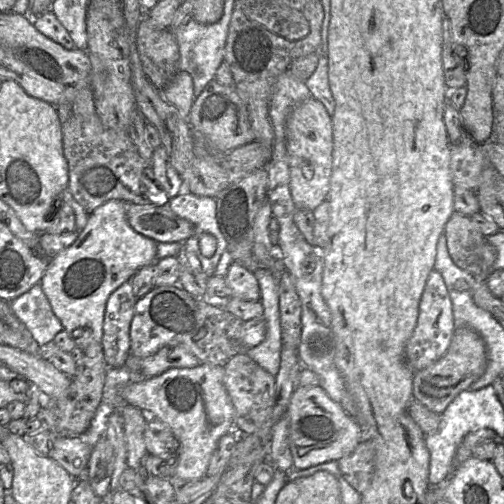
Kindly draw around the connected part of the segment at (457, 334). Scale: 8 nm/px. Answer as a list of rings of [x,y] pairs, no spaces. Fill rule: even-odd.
[[[456,328],[446,353],[432,365],[414,373],[413,400],[441,414],[459,393],[470,390],[471,384],[486,371],[487,363],[486,346],[482,337],[470,328]]]

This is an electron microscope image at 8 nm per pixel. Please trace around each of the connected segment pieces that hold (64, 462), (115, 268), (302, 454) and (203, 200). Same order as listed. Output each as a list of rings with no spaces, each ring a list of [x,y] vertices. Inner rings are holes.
[[[57,436],[52,442],[48,456],[61,465],[73,478],[87,479],[88,463],[93,447],[80,437]]]
[[[113,199],[89,214],[77,239],[49,260],[39,284],[63,329],[87,356],[95,357],[103,352],[103,321],[109,296],[139,269],[155,263],[157,244],[130,226],[125,201]]]
[[[319,385],[295,388],[286,413],[290,422],[289,446],[296,470],[338,461],[349,455],[362,440],[359,424]]]
[[[183,190],[170,198],[167,204],[177,216],[194,225],[194,234],[184,242],[184,248],[196,254],[202,271],[208,277],[213,276],[221,255],[228,248],[218,224],[215,197],[198,196]],[[205,233],[211,234],[217,241],[216,250],[211,256],[204,256],[200,251],[200,237]]]

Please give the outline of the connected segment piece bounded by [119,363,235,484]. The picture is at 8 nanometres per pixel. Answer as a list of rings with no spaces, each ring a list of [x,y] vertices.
[[[200,363],[193,368],[171,368],[164,373],[126,385],[119,396],[151,417],[167,424],[180,442],[176,484],[206,476],[219,439],[235,427],[235,409],[224,384],[224,366]]]

